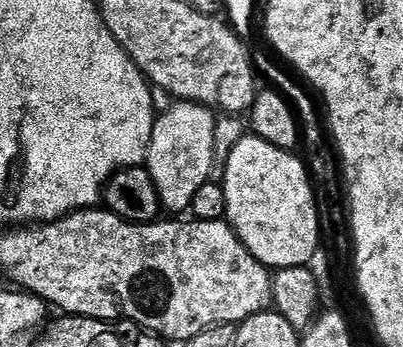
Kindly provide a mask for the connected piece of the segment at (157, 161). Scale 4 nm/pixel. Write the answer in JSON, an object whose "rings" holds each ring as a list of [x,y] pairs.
{"rings":[[[178,100],[153,123],[147,168],[161,197],[162,210],[181,215],[190,208],[195,193],[214,175],[213,160],[217,157],[217,117],[208,105]]]}

